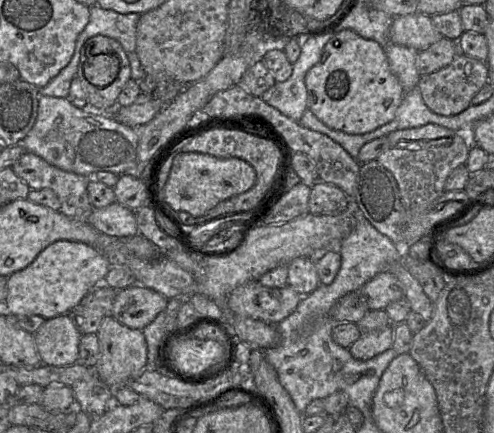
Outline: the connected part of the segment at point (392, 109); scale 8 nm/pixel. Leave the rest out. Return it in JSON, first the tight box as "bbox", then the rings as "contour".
{"bbox":[305,29,405,134],"contour":[[[351,29],[336,32],[317,64],[305,76],[307,108],[325,125],[348,134],[364,134],[389,123],[405,96],[382,46]]]}

